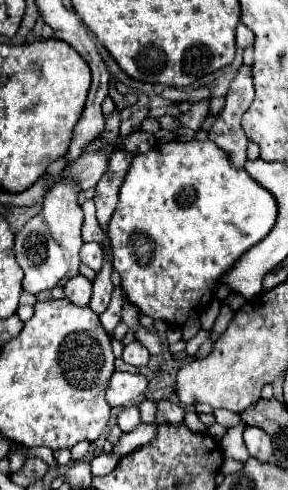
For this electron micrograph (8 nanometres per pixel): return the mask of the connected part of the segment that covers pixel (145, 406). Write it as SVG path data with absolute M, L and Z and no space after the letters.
M144 399L139 404L139 410L141 415L141 421L143 423L154 423L155 422L155 415L156 415L156 403L150 401L149 399Z

